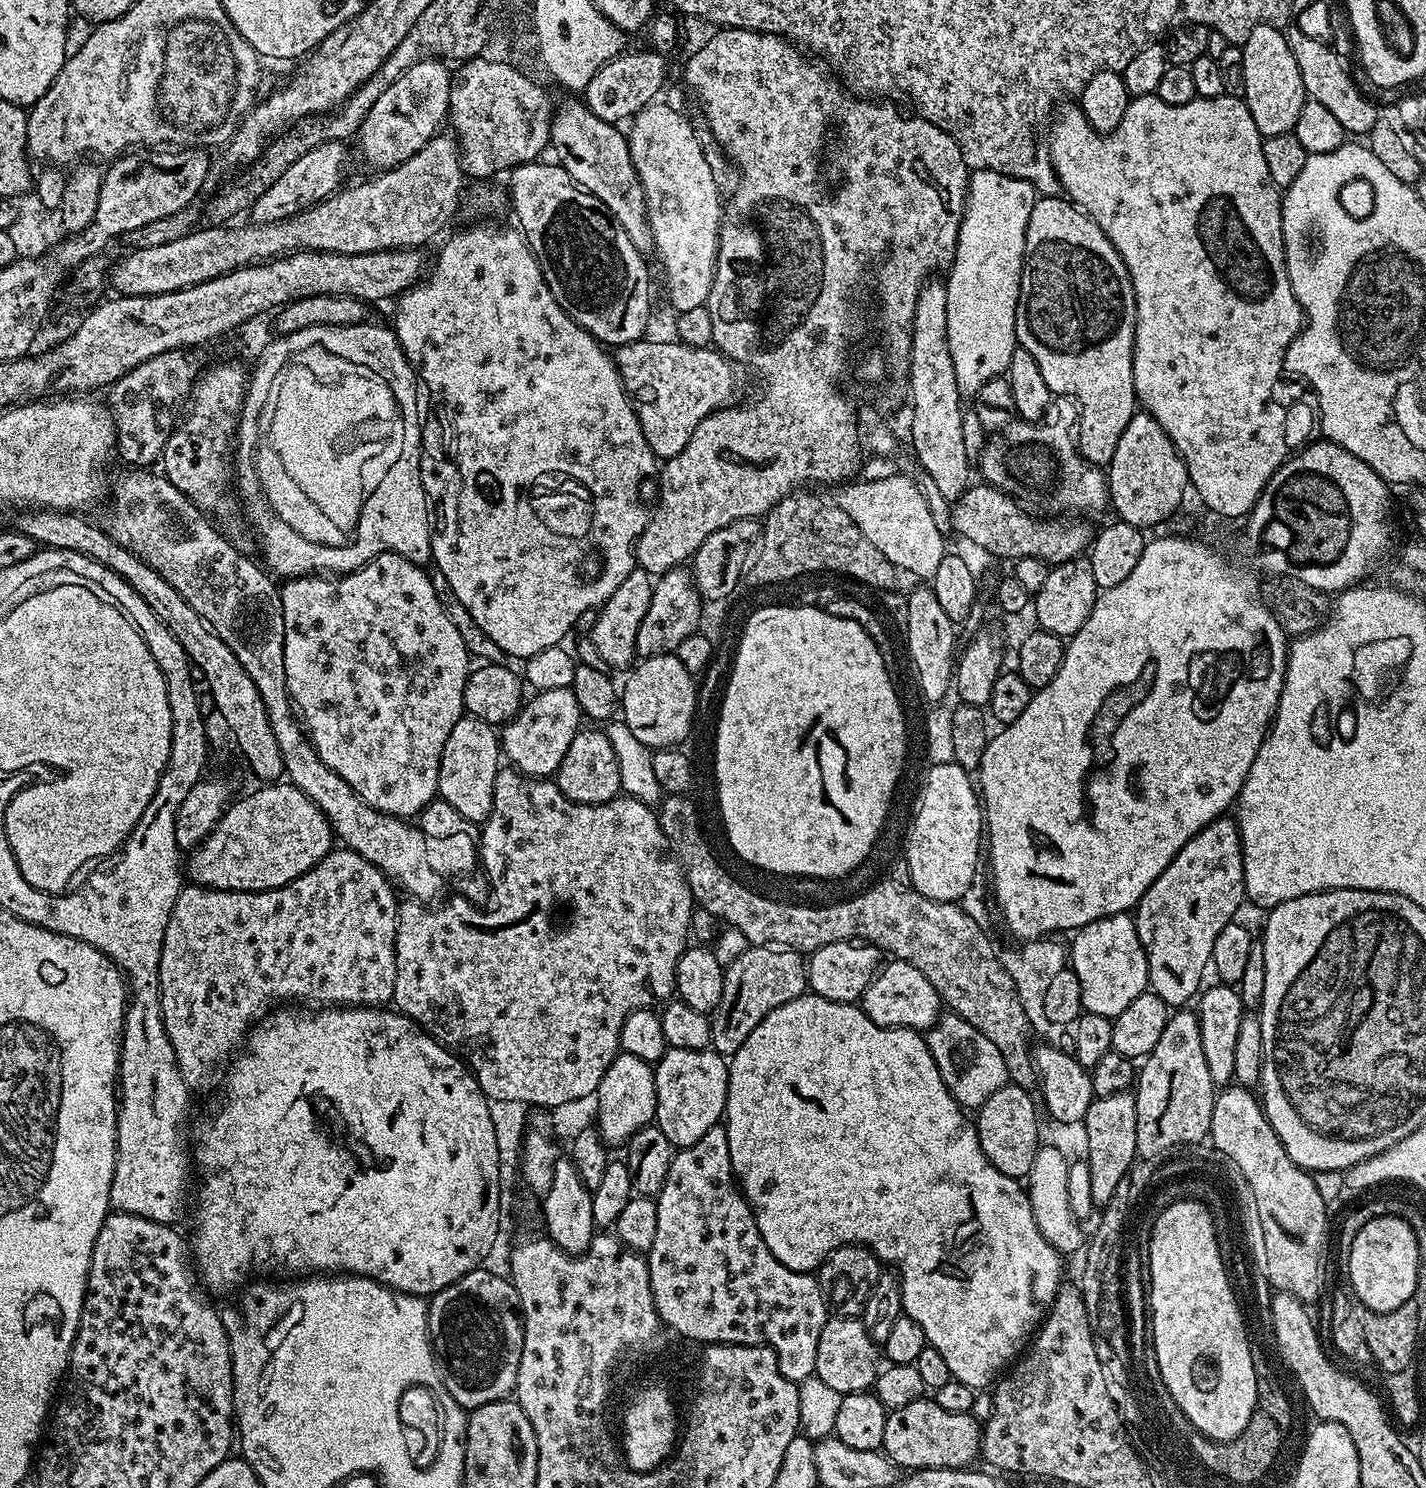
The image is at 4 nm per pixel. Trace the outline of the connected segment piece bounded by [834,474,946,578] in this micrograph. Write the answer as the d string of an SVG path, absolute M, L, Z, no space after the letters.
M906 474L877 480L861 479L860 484L856 483L841 483L835 489L834 503L850 514L854 526L858 526L897 569L904 571L905 568L916 576L931 578L946 554L946 536L934 526L930 506L926 506L926 498L918 494L918 486L914 486Z

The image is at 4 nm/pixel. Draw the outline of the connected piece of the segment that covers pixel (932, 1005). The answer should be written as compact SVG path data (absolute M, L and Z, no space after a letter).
M895 958L889 959L881 967L876 977L870 982L870 986L866 986L858 1004L868 1015L870 1022L883 1028L927 1030L942 1014L942 1001L940 995L934 990L934 986L930 986L930 978L926 978L922 970L914 970L910 962Z

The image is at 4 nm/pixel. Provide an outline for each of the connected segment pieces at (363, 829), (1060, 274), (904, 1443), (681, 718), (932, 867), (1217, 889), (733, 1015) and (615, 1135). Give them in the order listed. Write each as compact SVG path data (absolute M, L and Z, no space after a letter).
M128 470L125 476L114 480L110 488L112 505L104 517L99 517L100 527L106 534L110 534L110 538L114 538L114 542L126 546L126 550L158 570L158 574L162 574L162 578L166 578L166 582L170 582L170 586L174 586L174 590L178 590L178 594L182 594L182 598L186 598L186 602L190 602L190 606L194 606L194 610L202 614L202 618L216 631L218 638L222 638L222 642L226 642L226 646L234 650L234 658L242 662L246 674L254 678L258 694L262 694L270 730L274 730L274 738L278 738L278 750L282 750L287 783L302 790L302 794L306 794L310 802L319 806L324 817L332 824L333 833L338 837L339 843L370 861L397 889L405 888L412 895L409 897L420 902L435 901L432 899L439 894L442 881L426 858L425 833L419 827L411 828L407 819L388 816L362 802L362 798L358 798L358 794L354 794L354 790L350 790L350 786L346 786L346 782L342 782L342 778L338 778L338 774L334 774L334 770L330 770L330 766L326 766L322 758L318 758L307 731L298 723L298 716L286 686L284 623L277 581L259 563L256 565L251 555L238 551L205 512L194 506L194 502L190 502L190 498L186 498L182 490L178 490L178 486L171 484L159 471L152 471L156 470Z
M1040 196L1026 226L1024 265L1020 275L1020 293L1016 307L1016 342L1038 362L1046 386L1057 397L1073 396L1080 407L1080 433L1074 439L1080 453L1090 464L1106 466L1114 458L1118 438L1126 422L1138 411L1134 390L1134 334L1136 299L1130 274L1110 238L1085 212L1060 196Z
M925 1398L918 1402L910 1402L910 1406L902 1406L901 1408L893 1408L889 1411L886 1418L886 1434L884 1435L883 1453L897 1466L903 1466L905 1469L913 1468L967 1468L973 1463L972 1459L977 1459L980 1456L980 1437L982 1435L982 1424L978 1419L975 1420L975 1415L963 1412L962 1414L950 1414L950 1410L942 1410L942 1406L938 1406L935 1399Z
M674 654L649 656L639 663L628 672L633 671L624 688L622 684L622 719L638 741L651 750L683 745L683 740L692 732L692 719L696 716L693 673L688 672Z
M951 762L936 764L928 773L925 771L924 789L919 790L919 802L915 805L914 815L906 828L906 839L902 844L902 857L909 863L911 887L918 894L938 902L960 902L972 888L976 880L976 863L982 860L982 833L984 816L982 801L978 795L977 785L970 777L969 769Z
M1228 814L1222 815L1198 834L1194 834L1194 838L1190 838L1190 842L1186 842L1186 846L1178 850L1174 862L1170 862L1170 866L1162 870L1160 877L1153 882L1150 890L1146 890L1134 909L1138 938L1142 942L1148 963L1148 988L1170 1006L1187 1005L1184 1003L1188 999L1191 1001L1201 991L1205 983L1204 971L1209 971L1212 963L1214 938L1222 934L1225 926L1233 923L1235 916L1232 915L1239 910L1240 903L1245 903L1246 900L1240 825L1230 817Z
M771 944L749 946L746 954L741 954L724 970L722 998L710 1013L712 1021L711 1047L721 1056L730 1058L750 1038L750 1030L778 1006L794 998L805 995L808 988L808 965L805 957L797 949L782 948Z
M620 1052L614 1062L606 1070L602 1082L596 1088L598 1108L595 1127L608 1146L627 1145L628 1139L639 1128L647 1128L656 1118L656 1074L653 1065L642 1058L634 1058L634 1054Z

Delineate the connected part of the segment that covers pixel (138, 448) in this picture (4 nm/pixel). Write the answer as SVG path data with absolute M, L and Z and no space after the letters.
M183 348L163 352L142 362L107 389L106 403L116 427L116 447L128 466L152 466L163 457L166 442L202 375L196 354Z

